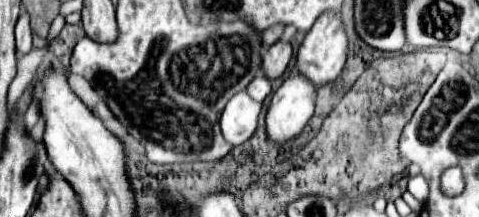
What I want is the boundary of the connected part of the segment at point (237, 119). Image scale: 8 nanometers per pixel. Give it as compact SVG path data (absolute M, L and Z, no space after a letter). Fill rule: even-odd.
M239 91L233 95L221 115L221 131L223 137L233 143L245 143L257 129L257 119L261 113L261 103L255 101L247 91Z

